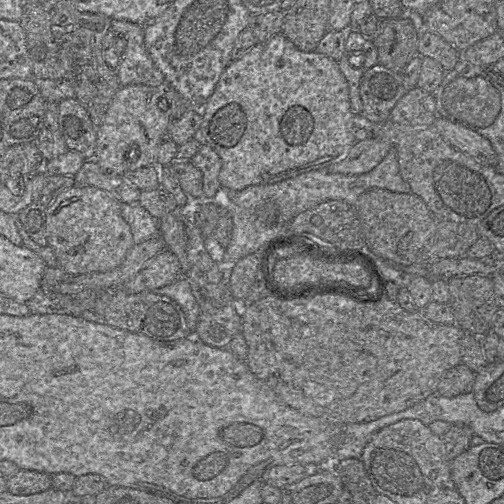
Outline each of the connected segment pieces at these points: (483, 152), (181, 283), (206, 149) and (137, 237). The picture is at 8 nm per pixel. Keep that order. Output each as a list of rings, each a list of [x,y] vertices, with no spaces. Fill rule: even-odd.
[[[440,116],[432,126],[457,150],[482,164],[496,167],[497,154],[490,141],[481,134]]]
[[[180,277],[172,284],[152,292],[167,296],[178,303],[185,314],[189,329],[192,333],[195,332],[200,315],[200,307],[193,295],[192,288],[187,278]]]
[[[201,145],[191,162],[202,173],[204,197],[213,199],[221,187],[219,174],[222,168],[222,160],[210,146]]]
[[[121,204],[121,213],[130,226],[134,244],[144,242],[160,234],[159,220],[140,204]]]

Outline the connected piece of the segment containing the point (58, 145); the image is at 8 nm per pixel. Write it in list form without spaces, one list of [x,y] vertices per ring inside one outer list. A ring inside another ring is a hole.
[[[47,103],[43,128],[37,139],[38,149],[44,160],[50,161],[65,154],[68,148],[58,123],[58,104]]]

